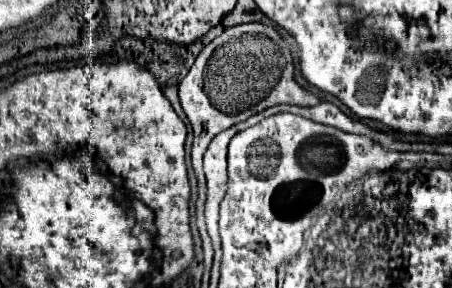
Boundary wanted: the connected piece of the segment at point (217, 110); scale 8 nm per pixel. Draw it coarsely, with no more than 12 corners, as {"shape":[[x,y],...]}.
{"shape":[[260,22],[226,28],[178,86],[202,156],[218,132],[278,104],[316,106]]}

